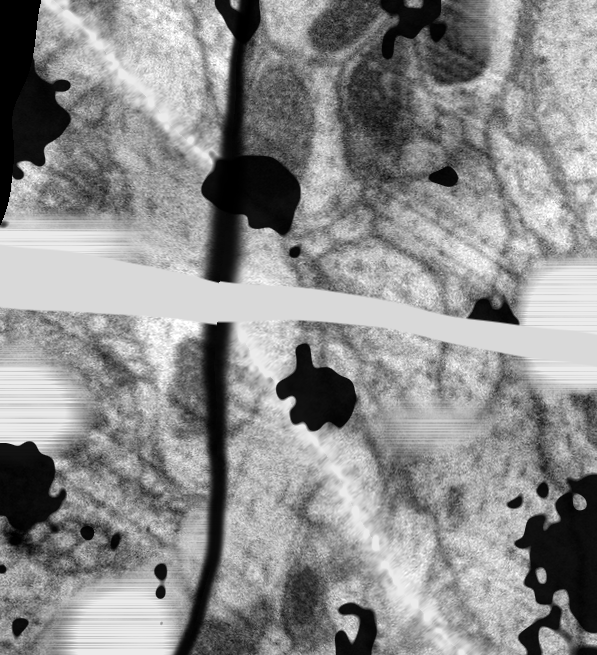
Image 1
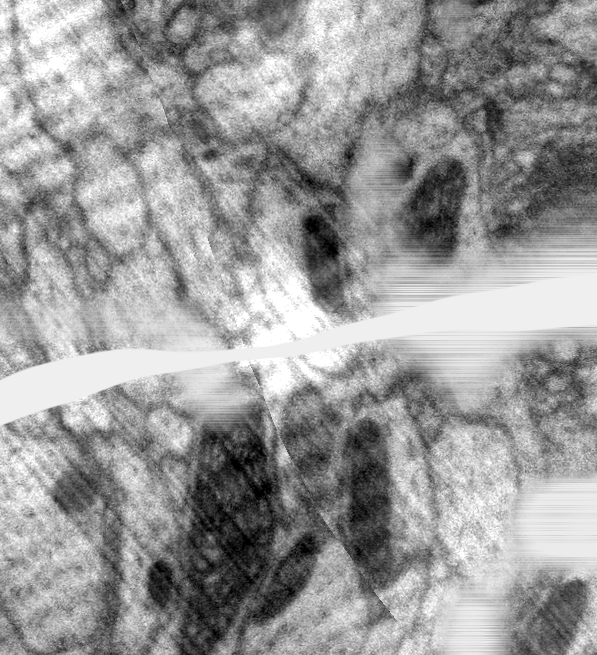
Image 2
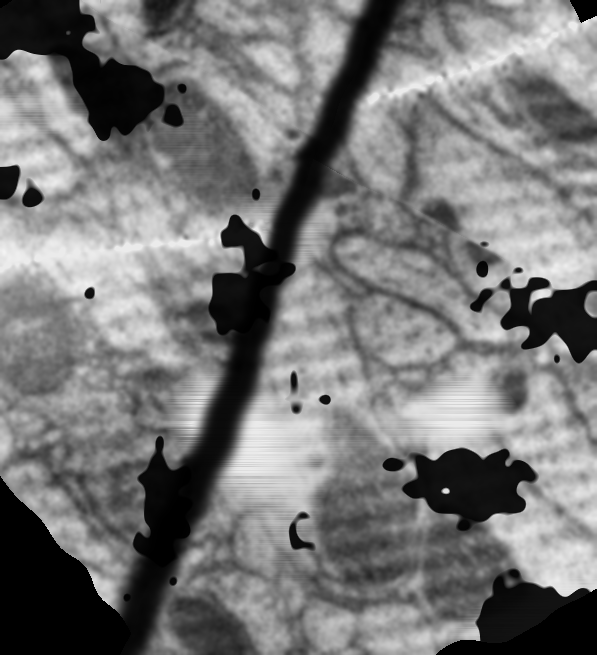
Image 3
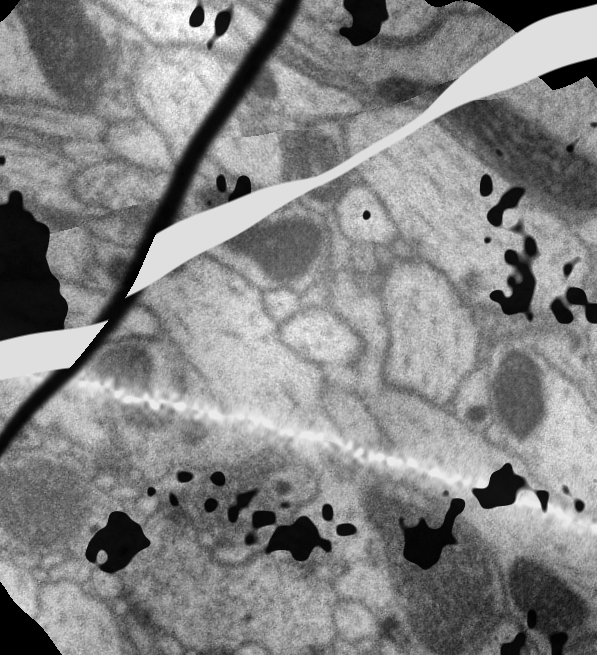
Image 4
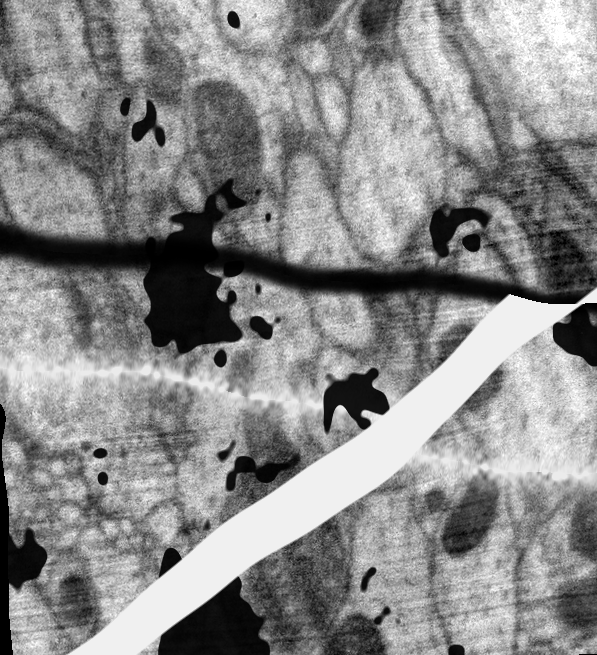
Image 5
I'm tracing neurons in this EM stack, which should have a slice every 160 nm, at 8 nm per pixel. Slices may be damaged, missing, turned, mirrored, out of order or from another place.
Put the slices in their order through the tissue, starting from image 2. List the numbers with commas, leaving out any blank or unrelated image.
2, 1, 3, 5, 4

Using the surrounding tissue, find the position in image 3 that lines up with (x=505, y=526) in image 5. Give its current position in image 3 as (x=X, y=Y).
(x=547, y=365)

